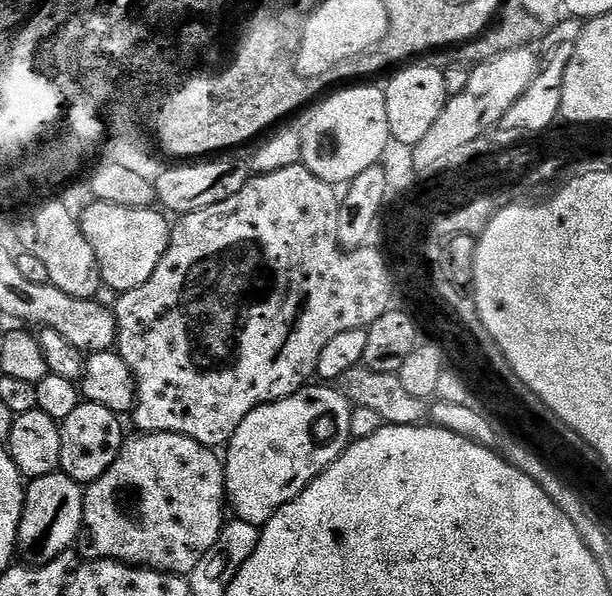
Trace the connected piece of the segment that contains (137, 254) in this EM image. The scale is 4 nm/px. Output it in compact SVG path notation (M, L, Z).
M90 201L82 215L80 211L82 232L88 245L92 245L92 253L96 253L102 282L111 292L121 293L136 289L144 285L144 281L148 281L152 273L156 273L156 265L160 265L160 257L164 257L170 244L172 223L165 219L167 216L161 210L154 210L153 206L125 207Z

